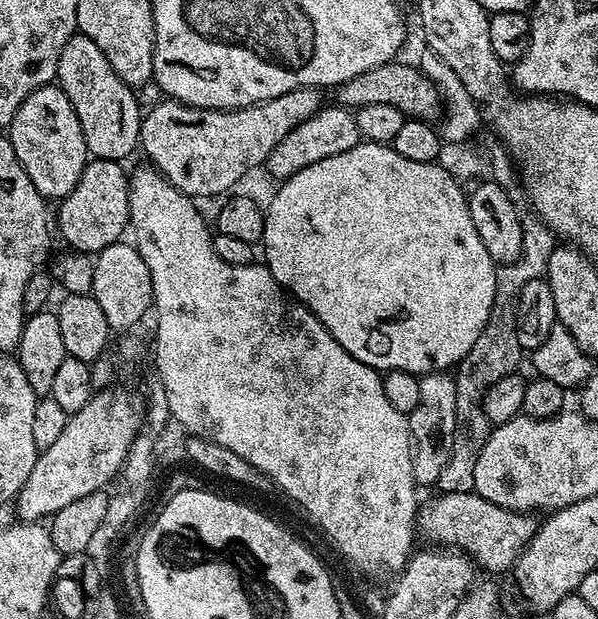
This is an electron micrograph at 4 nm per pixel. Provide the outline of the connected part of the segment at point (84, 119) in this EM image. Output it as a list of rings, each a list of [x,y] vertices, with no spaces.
[[[75,32],[61,51],[57,84],[69,95],[77,119],[81,119],[81,131],[85,135],[88,154],[100,161],[126,162],[131,152],[139,145],[139,123],[141,106],[136,90],[109,67],[101,47],[93,43],[84,33]]]

